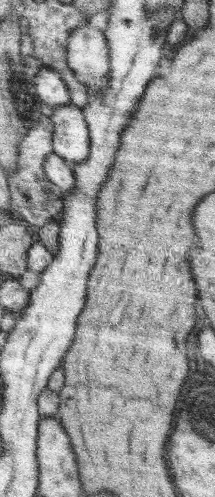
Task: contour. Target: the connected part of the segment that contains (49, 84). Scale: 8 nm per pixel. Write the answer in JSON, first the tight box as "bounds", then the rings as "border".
{"bounds":[34,66,71,105],"border":[[[43,66],[39,73],[34,76],[34,89],[39,99],[47,105],[71,104],[68,85],[61,80],[57,70]]]}

